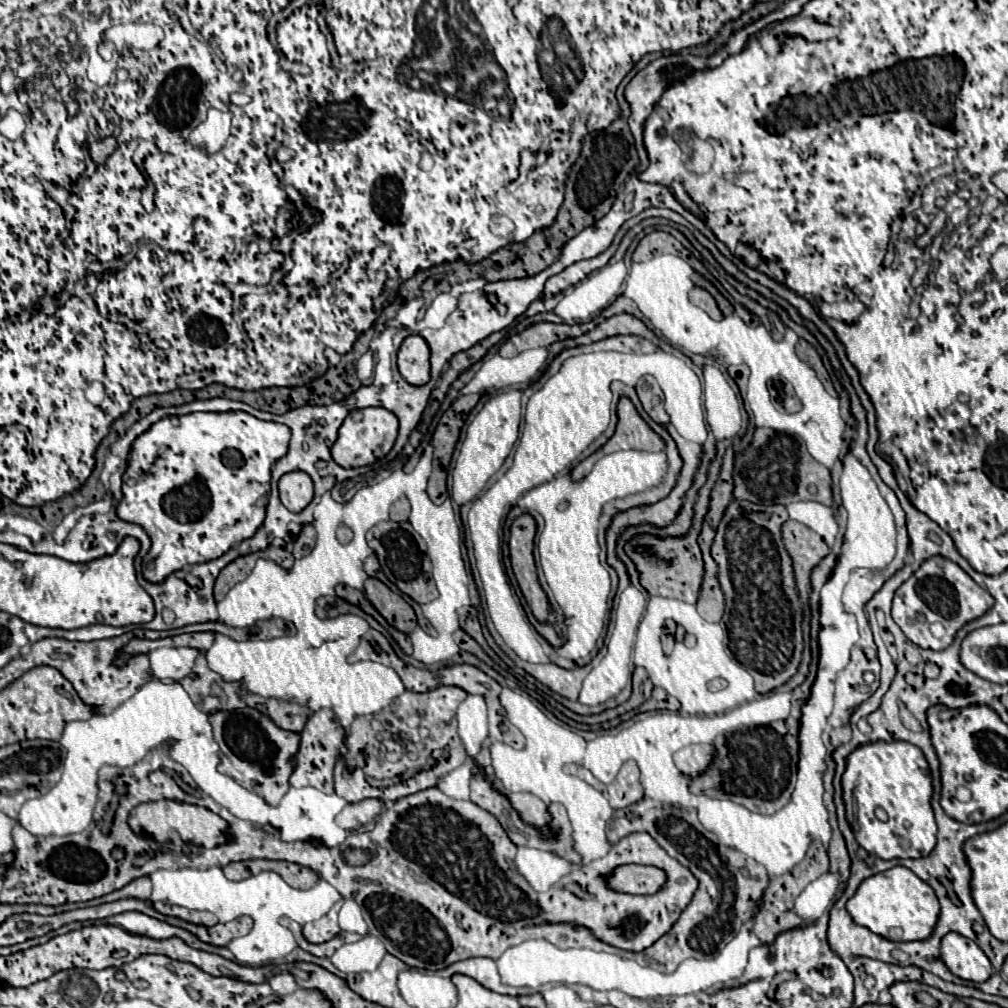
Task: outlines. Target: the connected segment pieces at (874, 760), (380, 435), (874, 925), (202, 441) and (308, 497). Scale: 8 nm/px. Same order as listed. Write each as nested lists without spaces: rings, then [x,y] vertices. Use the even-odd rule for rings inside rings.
[[[909,742],[865,744],[865,746],[859,746],[855,752],[851,752],[851,756],[847,760],[847,770],[843,774],[843,800],[847,806],[849,826],[857,838],[859,846],[881,860],[923,858],[933,852],[937,824],[935,824],[935,816],[933,816],[933,808],[931,808],[931,796],[933,796],[933,780],[931,780],[929,764],[927,764],[923,752]],[[875,808],[883,808],[887,812],[889,820],[887,822],[877,820]]]
[[[377,406],[377,408],[361,408],[361,410],[353,410],[343,426],[339,428],[339,438],[331,448],[333,460],[341,466],[341,468],[359,468],[359,466],[371,466],[375,464],[379,458],[387,456],[397,440],[397,430],[399,430],[399,422],[397,416],[391,414],[389,410]]]
[[[895,866],[863,880],[857,894],[847,902],[847,910],[859,926],[893,942],[927,940],[933,934],[941,912],[933,888],[905,866]]]
[[[195,412],[195,414],[187,414],[187,416],[177,418],[177,422],[173,422],[173,418],[163,418],[157,424],[153,424],[145,434],[141,434],[133,444],[129,468],[123,474],[123,500],[117,506],[117,516],[125,522],[139,524],[149,534],[149,538],[153,542],[149,554],[143,560],[145,580],[159,584],[167,576],[171,576],[171,572],[177,572],[185,566],[203,564],[207,560],[217,560],[219,556],[223,556],[223,552],[227,552],[229,548],[239,544],[239,540],[247,540],[247,538],[255,536],[255,532],[263,526],[263,520],[265,520],[265,508],[267,508],[267,500],[271,494],[271,468],[279,458],[283,458],[287,454],[289,440],[291,440],[291,430],[287,426],[277,424],[277,422],[257,420],[255,416],[251,416],[247,412]]]
[[[301,470],[289,472],[279,480],[279,496],[287,510],[301,512],[313,500],[313,482]]]

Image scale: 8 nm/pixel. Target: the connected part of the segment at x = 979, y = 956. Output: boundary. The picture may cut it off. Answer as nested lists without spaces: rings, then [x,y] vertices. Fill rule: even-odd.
[[[955,932],[941,940],[941,960],[955,976],[969,982],[985,982],[993,972],[985,952],[973,940]]]

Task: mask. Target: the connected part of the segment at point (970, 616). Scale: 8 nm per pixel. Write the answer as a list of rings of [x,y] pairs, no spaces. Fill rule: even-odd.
[[[933,556],[921,564],[921,568],[895,592],[893,620],[903,634],[925,650],[943,650],[951,646],[957,630],[967,622],[983,616],[993,606],[993,596],[977,586],[955,562]]]

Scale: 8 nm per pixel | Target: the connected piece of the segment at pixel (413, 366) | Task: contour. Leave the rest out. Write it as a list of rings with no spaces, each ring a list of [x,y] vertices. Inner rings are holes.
[[[413,334],[405,338],[399,348],[399,372],[411,386],[423,386],[429,382],[429,346],[427,342]]]

